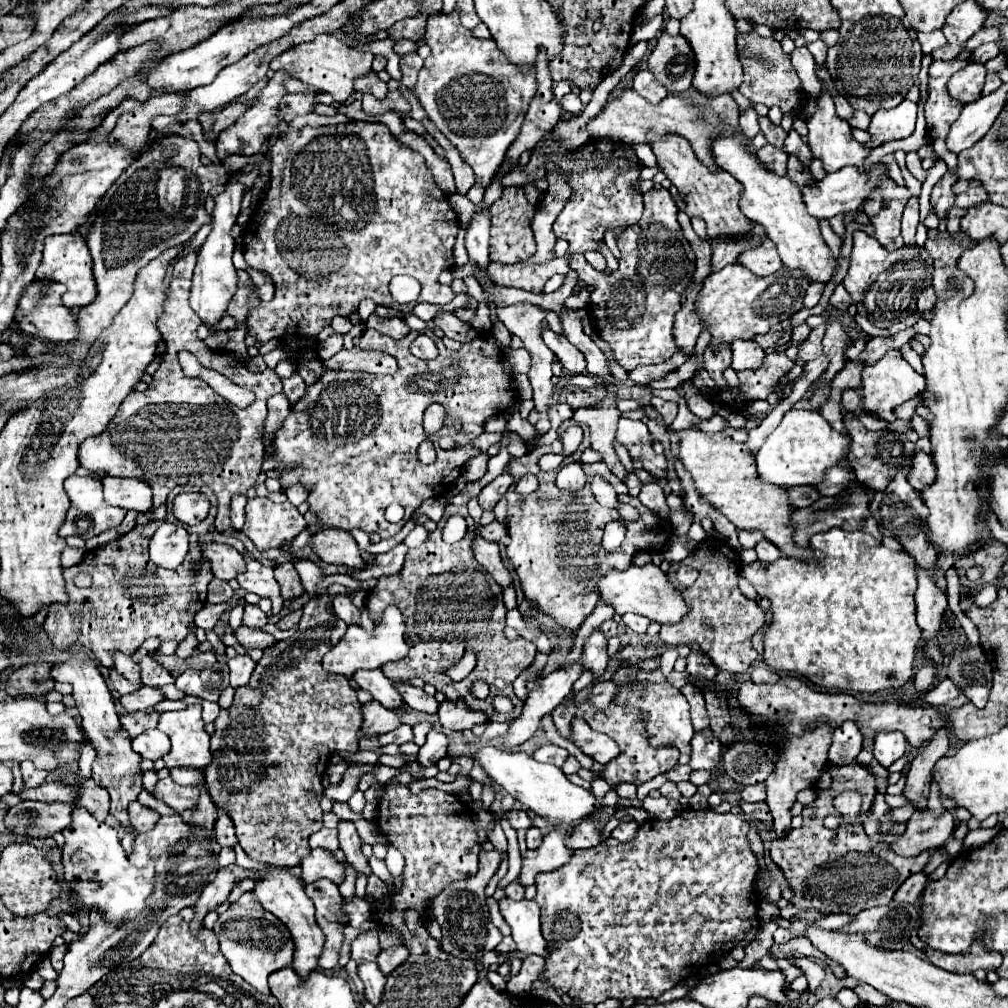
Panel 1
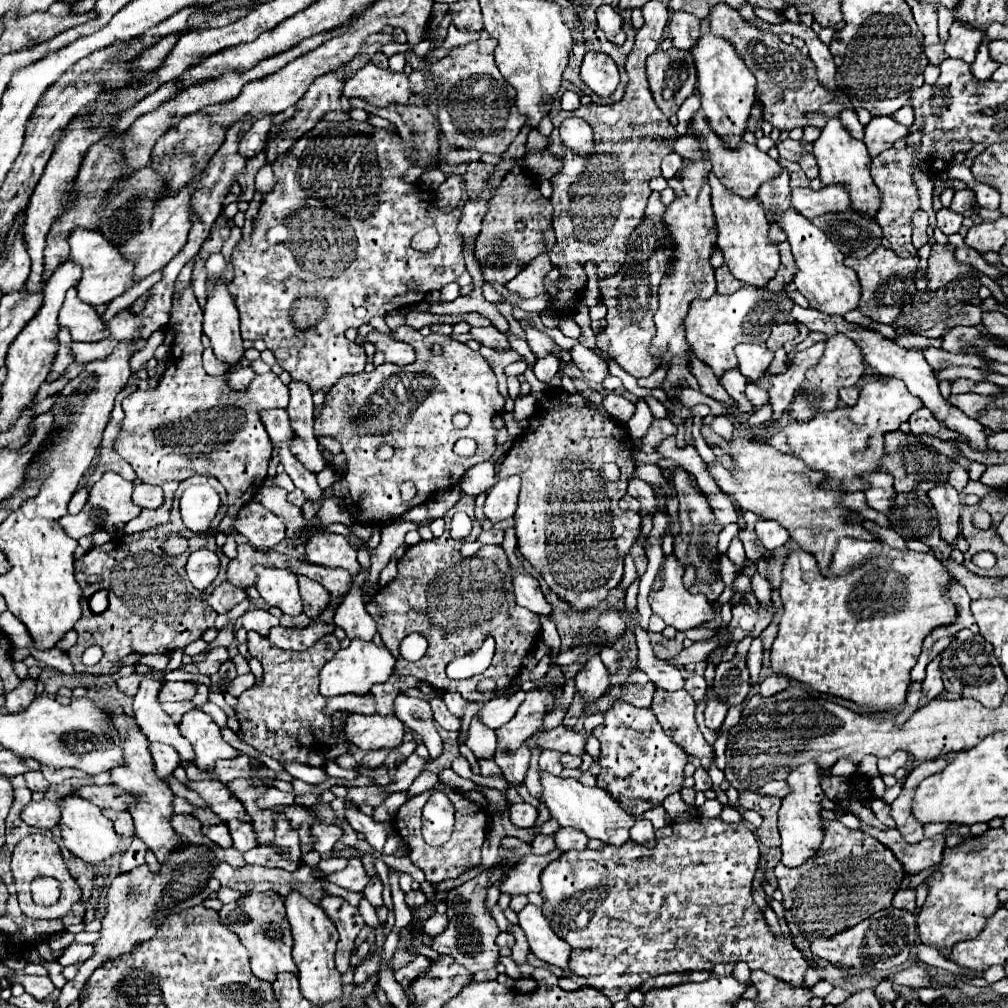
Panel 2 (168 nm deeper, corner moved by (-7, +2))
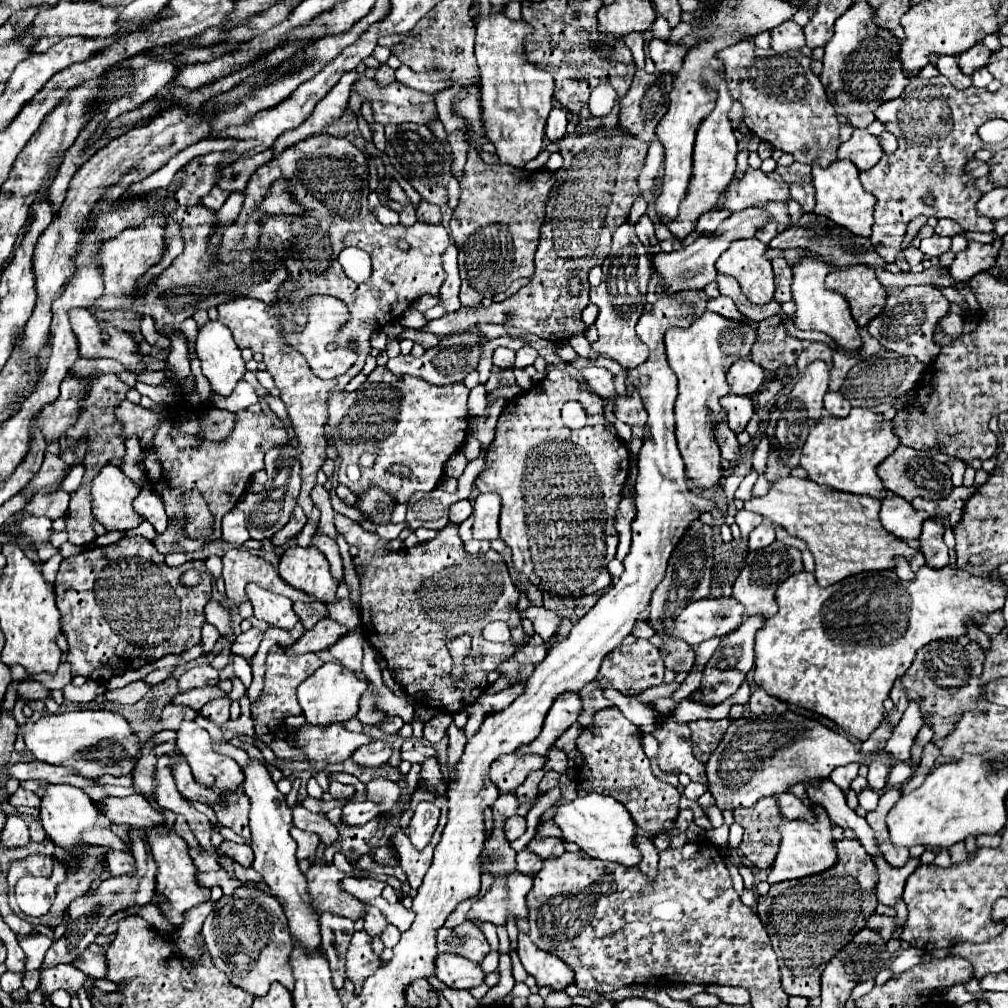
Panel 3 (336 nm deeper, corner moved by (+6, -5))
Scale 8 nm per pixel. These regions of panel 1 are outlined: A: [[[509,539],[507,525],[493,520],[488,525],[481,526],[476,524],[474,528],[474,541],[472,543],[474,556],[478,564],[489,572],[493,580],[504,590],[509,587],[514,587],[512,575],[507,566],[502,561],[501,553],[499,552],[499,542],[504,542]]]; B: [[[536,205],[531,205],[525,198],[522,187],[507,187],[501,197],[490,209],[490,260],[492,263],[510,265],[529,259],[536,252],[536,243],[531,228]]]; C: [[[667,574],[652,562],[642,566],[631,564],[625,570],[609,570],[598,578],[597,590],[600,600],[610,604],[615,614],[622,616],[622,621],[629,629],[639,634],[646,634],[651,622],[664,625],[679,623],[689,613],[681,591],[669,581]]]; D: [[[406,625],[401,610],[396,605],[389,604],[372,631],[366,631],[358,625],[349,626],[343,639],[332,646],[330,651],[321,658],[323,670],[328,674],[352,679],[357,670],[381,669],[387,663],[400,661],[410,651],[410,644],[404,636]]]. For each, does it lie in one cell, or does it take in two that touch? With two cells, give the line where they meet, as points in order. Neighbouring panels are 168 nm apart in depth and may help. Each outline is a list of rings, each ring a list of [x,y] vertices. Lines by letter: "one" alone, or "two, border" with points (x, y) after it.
A: two, border (481, 526), (478, 531), (479, 535), (486, 540), (497, 543)
B: one
C: two, border (621, 615), (625, 612), (633, 612), (646, 616), (651, 621)
D: one

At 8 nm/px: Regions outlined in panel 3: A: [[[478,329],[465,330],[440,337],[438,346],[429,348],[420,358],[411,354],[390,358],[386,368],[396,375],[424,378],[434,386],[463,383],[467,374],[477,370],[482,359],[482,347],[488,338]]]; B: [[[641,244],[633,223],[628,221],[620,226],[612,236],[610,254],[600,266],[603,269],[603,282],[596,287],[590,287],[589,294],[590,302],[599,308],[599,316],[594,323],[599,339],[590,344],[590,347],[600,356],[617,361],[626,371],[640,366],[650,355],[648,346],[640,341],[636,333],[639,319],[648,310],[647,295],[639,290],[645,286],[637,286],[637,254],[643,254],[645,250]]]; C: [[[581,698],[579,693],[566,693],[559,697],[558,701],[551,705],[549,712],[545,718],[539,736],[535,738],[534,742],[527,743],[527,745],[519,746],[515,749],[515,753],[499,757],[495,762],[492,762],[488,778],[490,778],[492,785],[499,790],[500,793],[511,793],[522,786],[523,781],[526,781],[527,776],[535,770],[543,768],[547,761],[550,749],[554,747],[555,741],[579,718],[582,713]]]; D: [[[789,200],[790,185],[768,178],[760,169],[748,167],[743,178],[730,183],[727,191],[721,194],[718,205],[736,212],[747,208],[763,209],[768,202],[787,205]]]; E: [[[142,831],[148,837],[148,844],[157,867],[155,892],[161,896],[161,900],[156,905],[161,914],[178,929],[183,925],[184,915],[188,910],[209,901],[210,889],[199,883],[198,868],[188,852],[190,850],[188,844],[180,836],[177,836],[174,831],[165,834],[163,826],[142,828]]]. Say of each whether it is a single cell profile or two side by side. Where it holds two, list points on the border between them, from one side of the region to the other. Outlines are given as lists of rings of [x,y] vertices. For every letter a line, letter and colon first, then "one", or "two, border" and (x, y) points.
A: one
B: one
C: two, border (515, 753), (520, 755), (536, 753), (539, 756), (546, 757)
D: one
E: one

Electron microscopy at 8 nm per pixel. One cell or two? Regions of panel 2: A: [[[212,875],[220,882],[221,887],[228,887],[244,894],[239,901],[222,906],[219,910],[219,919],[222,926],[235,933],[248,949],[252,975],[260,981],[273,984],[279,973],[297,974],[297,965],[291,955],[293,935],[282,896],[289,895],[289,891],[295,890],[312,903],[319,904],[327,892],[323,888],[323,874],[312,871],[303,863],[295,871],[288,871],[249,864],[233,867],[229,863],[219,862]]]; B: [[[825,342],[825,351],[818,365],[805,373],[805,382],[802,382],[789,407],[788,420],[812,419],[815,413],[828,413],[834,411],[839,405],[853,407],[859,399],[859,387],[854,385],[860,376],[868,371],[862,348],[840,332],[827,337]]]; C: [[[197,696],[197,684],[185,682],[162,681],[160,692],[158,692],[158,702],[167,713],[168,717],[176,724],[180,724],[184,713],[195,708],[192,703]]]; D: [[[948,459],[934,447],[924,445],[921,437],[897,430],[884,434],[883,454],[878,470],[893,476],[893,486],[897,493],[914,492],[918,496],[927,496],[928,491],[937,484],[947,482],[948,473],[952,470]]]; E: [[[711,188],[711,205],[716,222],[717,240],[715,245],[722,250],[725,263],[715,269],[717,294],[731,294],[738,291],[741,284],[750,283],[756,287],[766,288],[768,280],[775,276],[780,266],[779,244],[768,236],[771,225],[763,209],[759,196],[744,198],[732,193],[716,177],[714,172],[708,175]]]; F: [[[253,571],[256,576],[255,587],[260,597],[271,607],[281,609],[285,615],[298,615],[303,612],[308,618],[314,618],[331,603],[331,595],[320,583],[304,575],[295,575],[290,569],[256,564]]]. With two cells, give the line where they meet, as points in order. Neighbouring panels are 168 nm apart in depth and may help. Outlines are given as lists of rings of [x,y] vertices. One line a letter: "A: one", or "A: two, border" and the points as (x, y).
A: two, border (244, 894), (250, 891), (271, 889), (281, 896)
B: two, border (853, 386), (844, 386), (838, 392), (841, 404)
C: two, border (191, 701), (184, 699), (165, 701), (161, 704)
D: one
E: two, border (725, 261), (731, 273), (741, 283)
F: two, border (297, 575), (298, 593), (303, 611)

